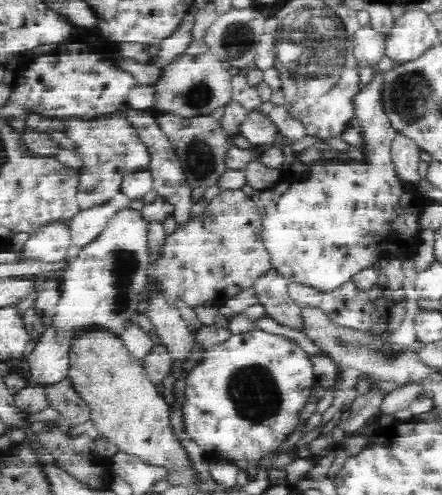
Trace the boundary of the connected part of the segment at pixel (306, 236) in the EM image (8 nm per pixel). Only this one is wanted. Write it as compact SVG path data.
M374 68L370 82L354 94L353 105L362 134L368 143L368 163L343 163L336 160L325 160L310 165L312 172L305 179L289 177L280 184L267 190L256 190L251 196L256 203L261 218L261 235L264 246L272 257L272 265L289 281L310 284L318 289L330 290L350 280L363 268L372 266L382 250L397 254L400 251L412 250L419 236L415 219L426 201L419 195L413 196L404 191L398 181L390 157L391 142L396 129L384 111L383 95L386 87L385 73Z

